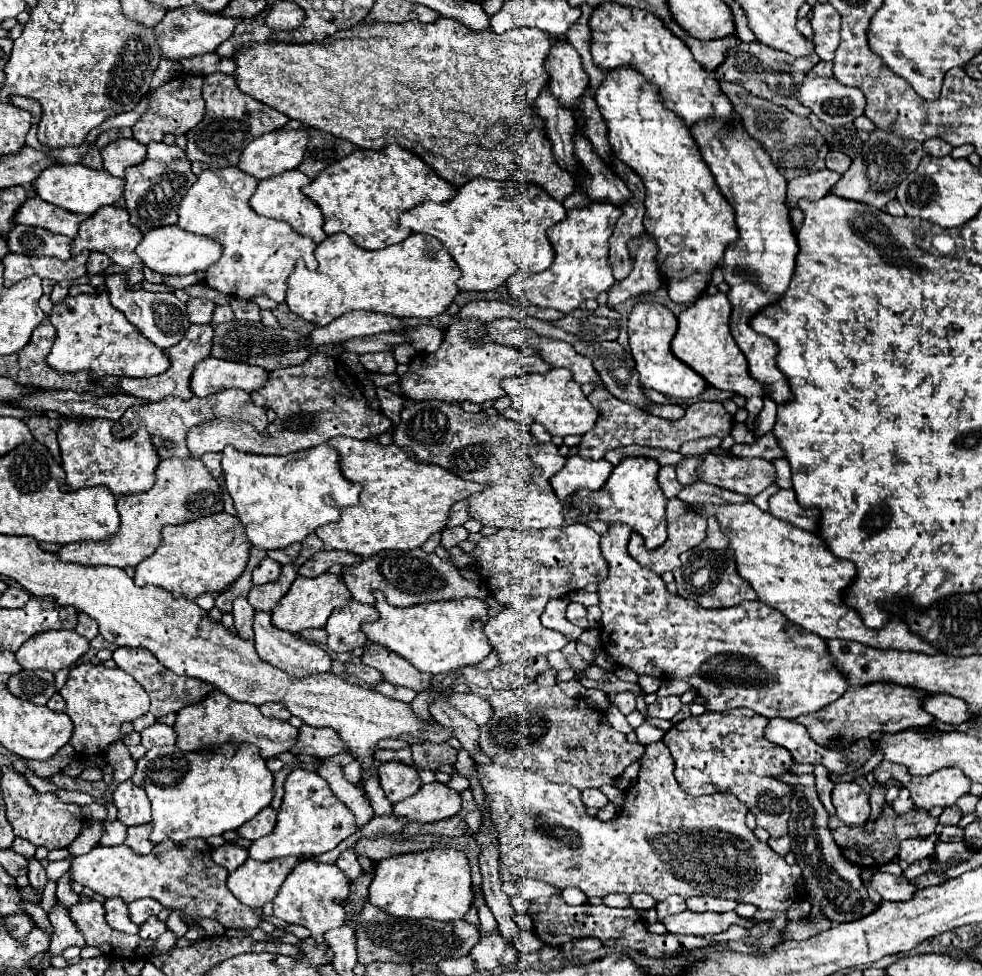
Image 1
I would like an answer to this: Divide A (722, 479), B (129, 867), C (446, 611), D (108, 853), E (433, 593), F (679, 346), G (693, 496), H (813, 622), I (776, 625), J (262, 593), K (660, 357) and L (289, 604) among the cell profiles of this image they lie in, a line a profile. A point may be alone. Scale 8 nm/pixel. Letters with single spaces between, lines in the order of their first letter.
A
B D
C
E
F
G
H
I
J
K
L

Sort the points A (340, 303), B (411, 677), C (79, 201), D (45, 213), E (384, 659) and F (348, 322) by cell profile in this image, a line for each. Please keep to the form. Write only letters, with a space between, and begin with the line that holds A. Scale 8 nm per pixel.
A
B E
C
D
F

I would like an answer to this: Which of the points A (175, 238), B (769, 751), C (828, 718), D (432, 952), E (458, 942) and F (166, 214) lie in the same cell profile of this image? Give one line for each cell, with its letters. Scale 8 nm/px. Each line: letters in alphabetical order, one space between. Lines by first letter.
A
B
C
D E
F

